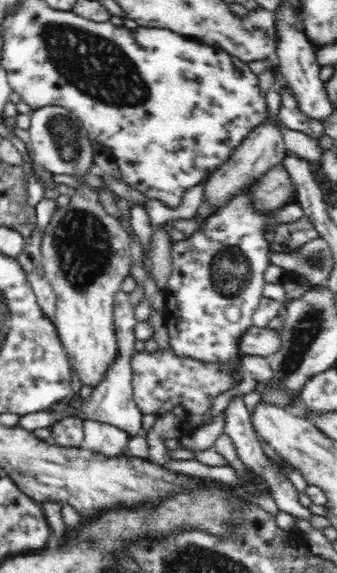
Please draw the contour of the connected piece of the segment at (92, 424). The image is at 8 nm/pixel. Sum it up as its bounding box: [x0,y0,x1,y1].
[82,420,129,456]

